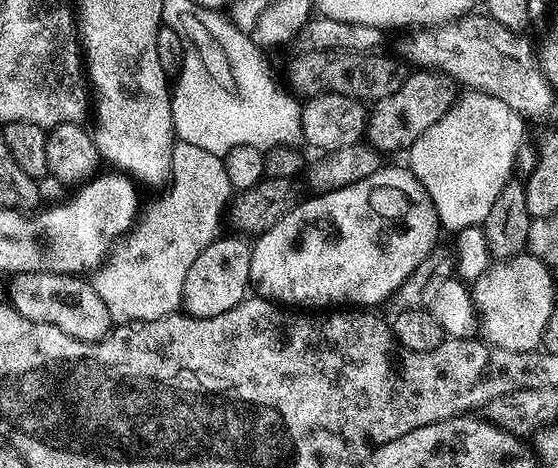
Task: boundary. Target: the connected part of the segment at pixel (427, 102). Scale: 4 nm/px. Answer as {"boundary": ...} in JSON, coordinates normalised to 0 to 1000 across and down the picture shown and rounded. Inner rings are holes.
{"boundary":[[[751,147],[729,162],[724,179],[710,188],[710,197],[668,220],[656,256],[654,301],[679,325],[733,323],[740,303],[753,299],[753,291],[760,291],[760,282],[767,282],[767,274],[774,274],[774,265],[781,265],[781,256],[789,256],[796,239],[803,239],[815,207],[815,177],[797,158]]]}

